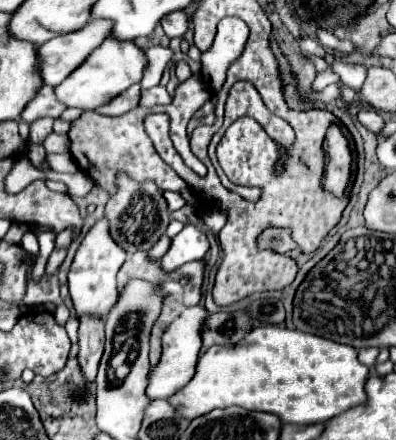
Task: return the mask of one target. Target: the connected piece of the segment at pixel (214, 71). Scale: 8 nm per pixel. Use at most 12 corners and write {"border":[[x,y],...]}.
{"border":[[237,17],[221,19],[201,71],[215,93],[249,37]]}

